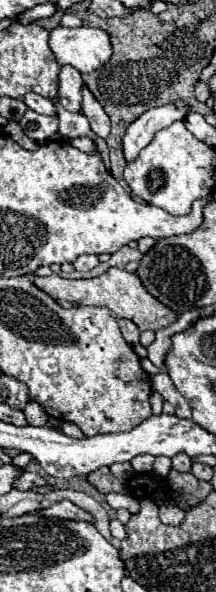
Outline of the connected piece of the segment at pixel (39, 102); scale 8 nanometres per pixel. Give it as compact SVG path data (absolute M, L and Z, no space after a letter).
M27 93L25 99L23 99L23 103L29 109L33 109L37 113L43 113L43 115L53 115L55 113L55 105L49 99L45 99L45 97L37 95L37 93Z

